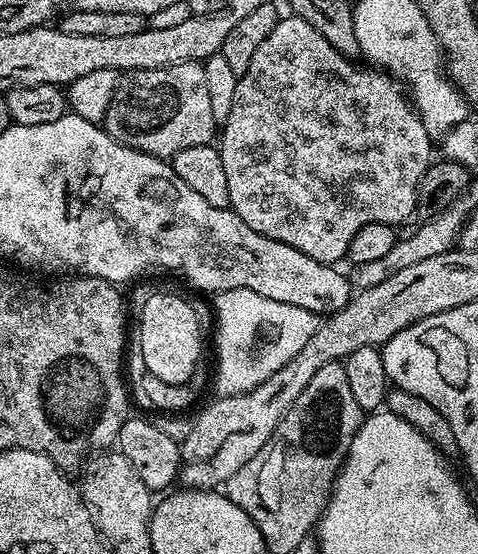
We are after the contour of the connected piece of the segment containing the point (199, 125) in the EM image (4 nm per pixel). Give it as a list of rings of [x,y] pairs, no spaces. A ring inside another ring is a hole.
[[[181,62],[166,68],[129,71],[119,81],[104,119],[104,129],[120,144],[163,160],[173,159],[174,154],[184,148],[196,148],[213,143],[216,138],[216,127],[212,120],[212,103],[208,96],[208,84],[204,80],[202,63]]]

